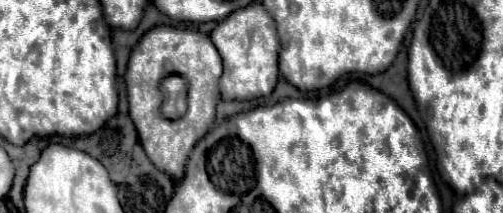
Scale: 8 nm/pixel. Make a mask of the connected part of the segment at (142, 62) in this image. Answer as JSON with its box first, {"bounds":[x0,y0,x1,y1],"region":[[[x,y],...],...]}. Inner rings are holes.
{"bounds":[125,25,221,179],"region":[[[159,25],[149,29],[131,51],[125,73],[127,95],[131,95],[129,115],[137,127],[139,141],[151,163],[157,169],[169,173],[173,179],[183,177],[185,163],[189,159],[189,153],[193,151],[193,145],[209,131],[215,119],[215,103],[219,99],[217,87],[219,75],[221,75],[221,57],[215,45],[211,43],[209,35],[201,31]],[[171,75],[181,75],[183,79],[189,81],[187,111],[179,119],[165,119],[161,115],[161,105],[165,101],[161,81]]]}

